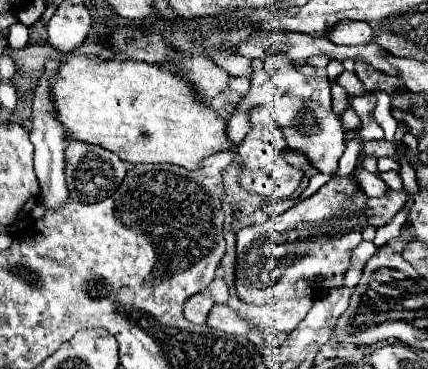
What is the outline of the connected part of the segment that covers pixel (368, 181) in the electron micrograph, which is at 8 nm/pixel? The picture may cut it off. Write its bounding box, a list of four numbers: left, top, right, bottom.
[356,164,388,196]

